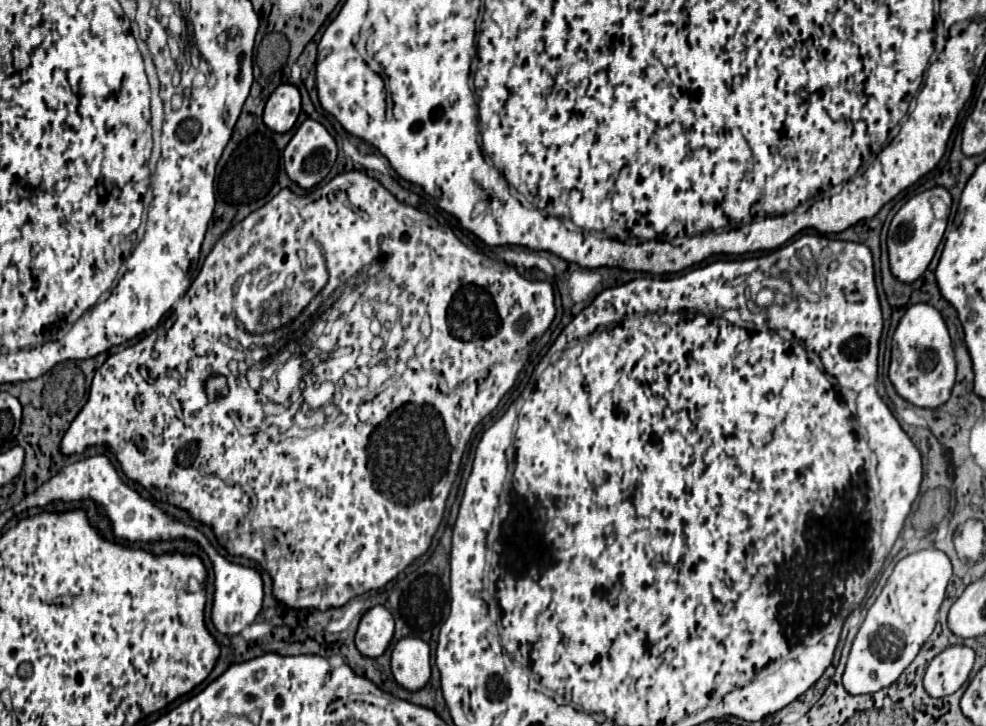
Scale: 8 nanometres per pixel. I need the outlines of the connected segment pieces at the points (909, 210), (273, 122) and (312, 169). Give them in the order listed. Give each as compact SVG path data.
M936 186L910 198L894 216L888 230L888 254L890 254L892 274L900 282L914 282L926 272L938 244L942 242L942 236L948 224L950 204L952 204L950 192L942 186Z
M280 84L266 102L264 124L274 132L288 132L296 124L296 118L302 110L302 98L296 86Z
M304 120L284 150L288 176L302 188L322 182L336 162L338 146L330 132L316 120Z

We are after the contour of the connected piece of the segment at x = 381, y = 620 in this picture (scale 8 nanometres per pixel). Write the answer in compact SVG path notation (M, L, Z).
M378 604L362 616L356 632L356 646L364 656L378 658L388 648L392 634L394 634L394 618L384 606Z

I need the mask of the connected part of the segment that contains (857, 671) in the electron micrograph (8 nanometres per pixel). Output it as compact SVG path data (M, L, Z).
M936 548L908 554L894 566L884 590L870 606L866 620L852 642L842 676L844 688L850 694L876 692L884 686L890 686L906 670L936 626L936 614L946 596L950 576L950 560L942 550Z

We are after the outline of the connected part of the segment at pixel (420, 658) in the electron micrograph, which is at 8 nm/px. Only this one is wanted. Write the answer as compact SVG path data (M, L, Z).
M404 636L392 650L392 674L406 690L420 690L430 678L430 646L422 638Z

